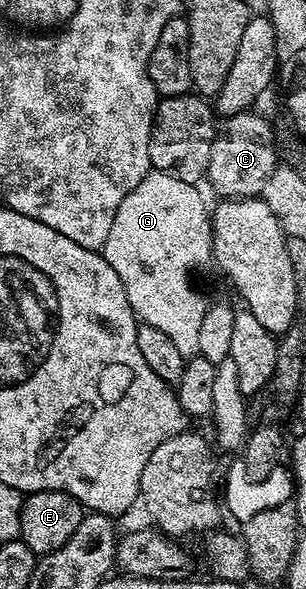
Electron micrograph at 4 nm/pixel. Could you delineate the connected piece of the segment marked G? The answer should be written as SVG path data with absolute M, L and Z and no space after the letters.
M151 170L149 174L120 202L116 210L116 218L112 222L112 230L108 230L108 238L100 249L102 257L120 274L120 282L124 282L124 290L128 294L128 302L139 321L148 326L156 326L163 334L168 334L176 345L176 350L184 357L197 353L200 342L200 322L204 322L208 301L190 285L190 271L201 264L210 264L214 247L214 226L212 208L202 197L198 184L180 182L180 178L172 178L172 174L164 174Z

